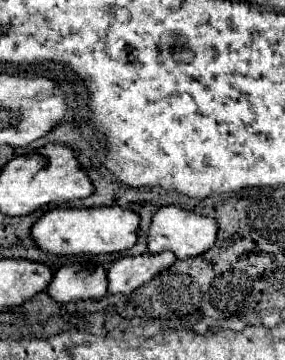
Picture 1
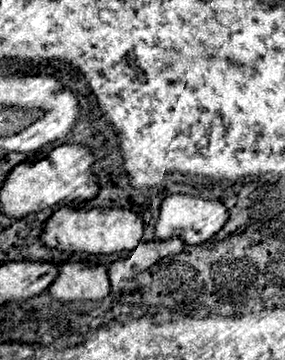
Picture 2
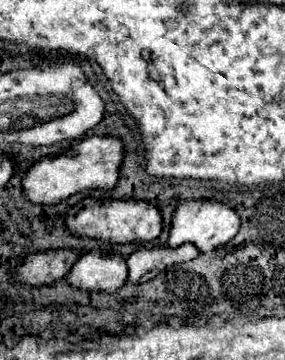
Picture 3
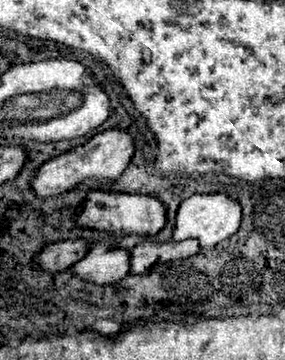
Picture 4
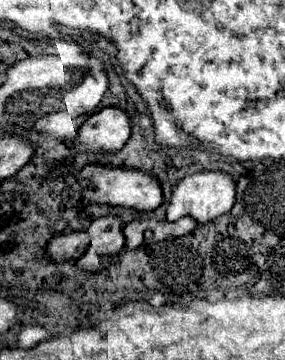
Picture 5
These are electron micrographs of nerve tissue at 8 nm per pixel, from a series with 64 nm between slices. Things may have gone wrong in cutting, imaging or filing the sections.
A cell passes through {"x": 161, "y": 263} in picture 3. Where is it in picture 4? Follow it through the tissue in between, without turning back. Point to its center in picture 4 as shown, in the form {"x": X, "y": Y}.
{"x": 146, "y": 255}

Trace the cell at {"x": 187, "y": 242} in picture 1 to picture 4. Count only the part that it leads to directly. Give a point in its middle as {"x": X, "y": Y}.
{"x": 212, "y": 219}

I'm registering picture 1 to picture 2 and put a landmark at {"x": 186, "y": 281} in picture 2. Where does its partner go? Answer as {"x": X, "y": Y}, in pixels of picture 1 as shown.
{"x": 183, "y": 289}

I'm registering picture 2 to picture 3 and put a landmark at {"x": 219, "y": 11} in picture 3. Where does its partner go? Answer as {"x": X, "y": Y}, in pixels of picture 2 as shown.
{"x": 232, "y": 8}

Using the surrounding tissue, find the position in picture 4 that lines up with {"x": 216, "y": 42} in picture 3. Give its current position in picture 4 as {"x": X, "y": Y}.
{"x": 217, "y": 40}

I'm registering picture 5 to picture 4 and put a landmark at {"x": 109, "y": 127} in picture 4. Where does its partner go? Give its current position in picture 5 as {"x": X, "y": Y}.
{"x": 98, "y": 111}

